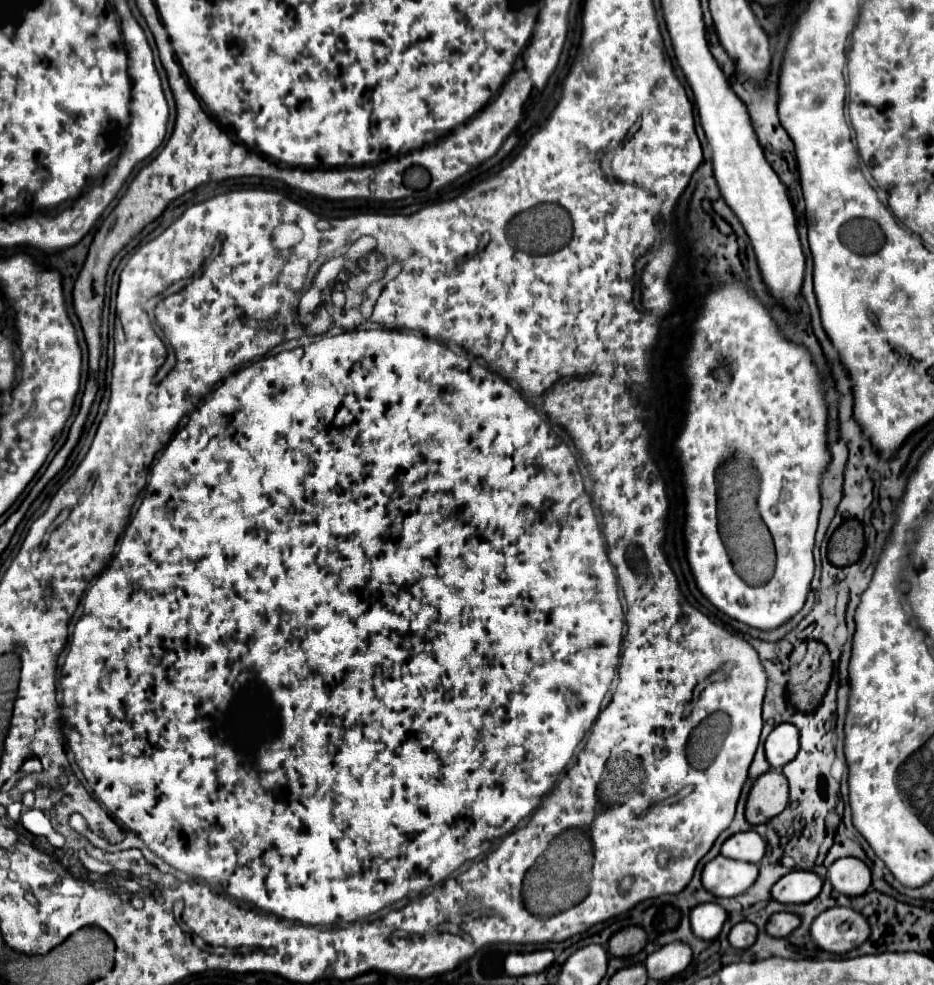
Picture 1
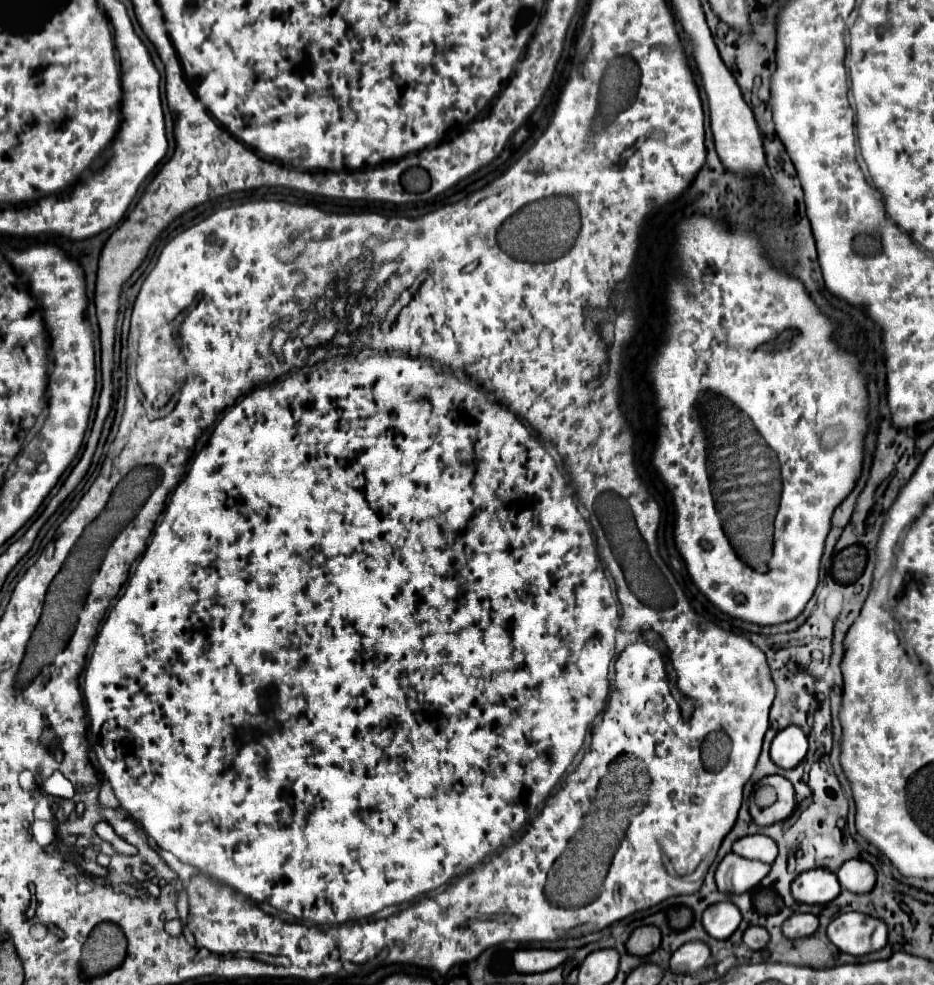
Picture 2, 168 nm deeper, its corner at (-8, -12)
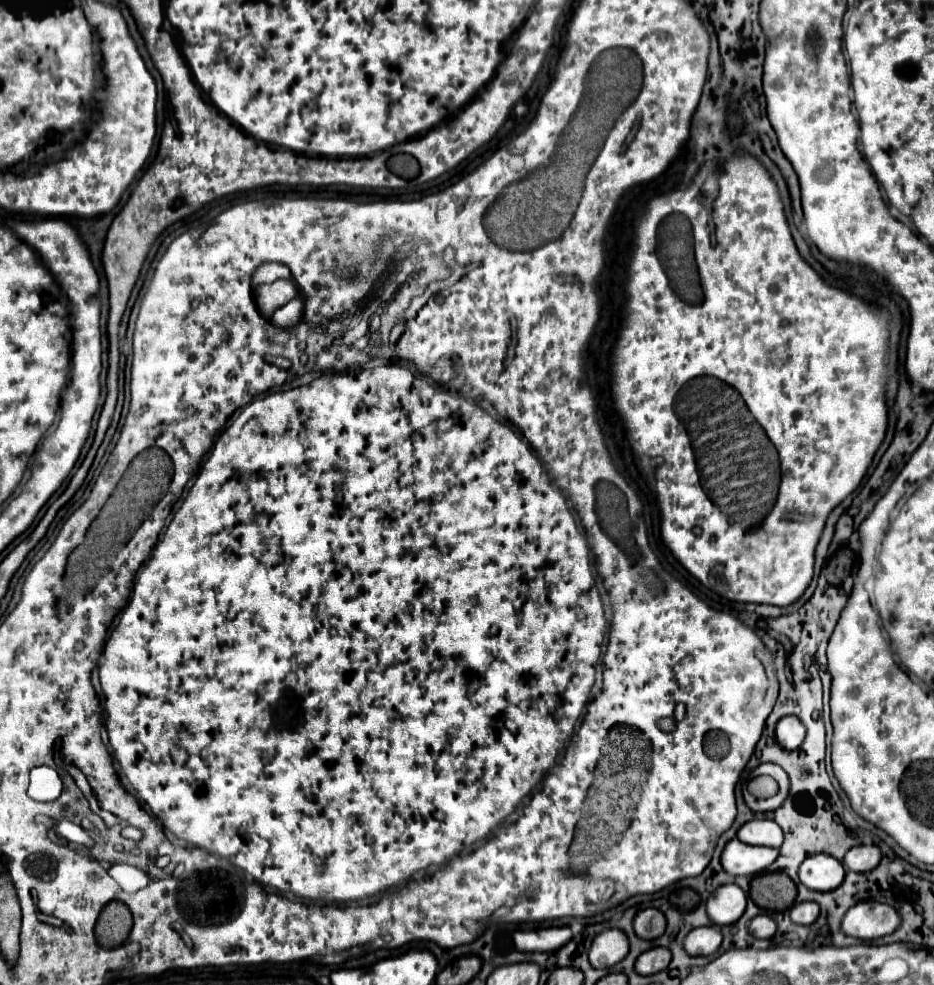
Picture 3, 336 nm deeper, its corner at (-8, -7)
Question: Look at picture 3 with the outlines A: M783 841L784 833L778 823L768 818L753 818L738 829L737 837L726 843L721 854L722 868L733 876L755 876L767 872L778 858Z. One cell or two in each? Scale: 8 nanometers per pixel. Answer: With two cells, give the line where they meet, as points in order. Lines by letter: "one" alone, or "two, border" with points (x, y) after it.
A: two, border (736, 838), (748, 844), (764, 844), (778, 848)

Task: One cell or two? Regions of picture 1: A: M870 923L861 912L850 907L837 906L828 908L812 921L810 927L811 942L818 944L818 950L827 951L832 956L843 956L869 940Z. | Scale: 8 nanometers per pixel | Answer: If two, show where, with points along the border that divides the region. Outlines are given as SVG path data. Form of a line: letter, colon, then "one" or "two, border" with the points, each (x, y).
A: one

